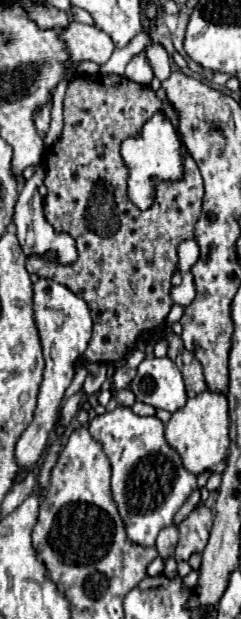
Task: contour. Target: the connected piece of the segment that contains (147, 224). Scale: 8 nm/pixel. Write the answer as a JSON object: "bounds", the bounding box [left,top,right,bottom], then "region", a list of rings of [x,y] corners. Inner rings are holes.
{"bounds":[26,74,206,396],"region":[[[84,74],[84,76],[76,76],[74,80],[70,80],[68,84],[68,90],[66,90],[66,98],[64,98],[64,128],[62,128],[62,136],[58,138],[56,144],[52,144],[50,148],[46,148],[44,156],[42,156],[42,166],[46,170],[46,178],[44,178],[44,184],[48,188],[48,196],[44,198],[44,214],[46,214],[46,220],[56,228],[56,230],[64,230],[64,232],[70,232],[74,238],[76,238],[76,244],[78,244],[78,262],[72,266],[72,268],[56,268],[56,266],[46,266],[44,260],[32,260],[32,256],[28,258],[26,262],[26,268],[30,274],[38,274],[40,278],[48,278],[48,268],[50,268],[50,278],[52,280],[58,280],[60,284],[68,286],[76,296],[84,298],[90,312],[92,312],[92,320],[94,320],[94,330],[92,330],[92,340],[88,344],[88,352],[84,352],[84,360],[86,362],[116,362],[120,360],[130,346],[134,346],[134,342],[140,340],[140,336],[144,332],[154,332],[152,334],[152,344],[156,344],[158,340],[166,340],[168,342],[168,358],[178,366],[178,370],[182,372],[184,376],[184,384],[186,384],[186,390],[188,390],[188,396],[196,396],[200,392],[206,390],[206,382],[204,382],[204,374],[202,374],[202,364],[194,358],[192,352],[188,352],[182,344],[182,338],[178,334],[172,332],[172,328],[166,324],[166,316],[170,312],[170,308],[174,306],[174,300],[170,296],[170,290],[172,290],[172,276],[174,272],[178,270],[178,244],[184,242],[184,240],[192,240],[194,238],[194,226],[202,214],[202,202],[204,202],[204,180],[200,176],[200,170],[196,166],[196,162],[188,156],[188,160],[184,162],[186,166],[186,176],[184,180],[176,182],[176,184],[160,184],[158,192],[156,192],[156,204],[148,210],[148,212],[140,212],[130,200],[128,200],[128,194],[126,194],[126,176],[128,176],[128,170],[122,162],[122,156],[120,156],[120,144],[124,140],[124,136],[134,136],[136,132],[140,132],[144,120],[148,120],[148,116],[152,116],[152,112],[160,110],[160,100],[156,100],[154,96],[154,90],[150,86],[142,86],[138,82],[132,82],[124,76],[116,76],[116,74]]]}

